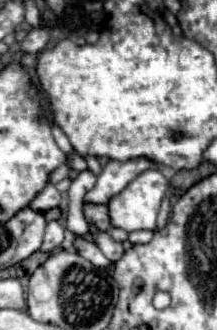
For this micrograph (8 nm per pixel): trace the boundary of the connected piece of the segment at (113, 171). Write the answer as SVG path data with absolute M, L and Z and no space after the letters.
M146 158L128 162L110 160L98 174L96 186L86 192L84 204L108 204L118 192L122 192L122 188L126 188L130 180L134 180L146 168L158 168L158 166Z

